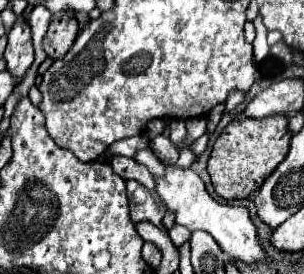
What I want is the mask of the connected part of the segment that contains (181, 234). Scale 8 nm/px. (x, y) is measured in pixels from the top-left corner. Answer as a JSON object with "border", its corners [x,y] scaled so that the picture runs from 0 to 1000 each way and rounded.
{"border":[[[576,818],[559,843],[553,843],[553,858],[559,858],[559,872],[566,872],[566,887],[579,894],[579,901],[599,901],[612,880],[625,880],[625,836],[599,821]]]}

